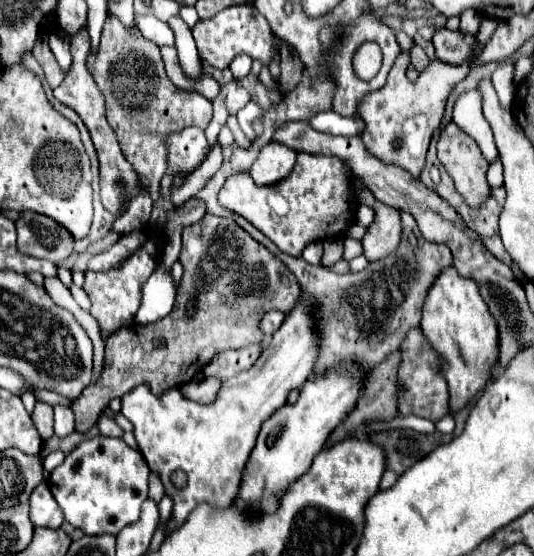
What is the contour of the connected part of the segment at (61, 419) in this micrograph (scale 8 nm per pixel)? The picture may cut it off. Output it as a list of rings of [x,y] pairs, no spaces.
[[[63,404],[55,406],[55,434],[57,436],[67,436],[73,432],[73,412],[71,408],[65,408]]]

